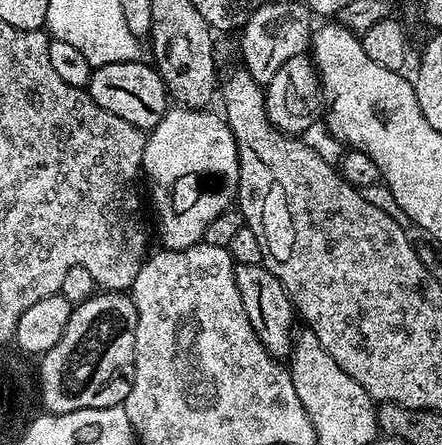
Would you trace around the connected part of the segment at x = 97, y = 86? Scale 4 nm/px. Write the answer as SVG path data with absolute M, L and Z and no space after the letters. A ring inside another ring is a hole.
M142 59L94 66L86 91L97 107L105 107L105 111L117 115L117 119L125 119L125 123L133 123L133 127L144 131L155 129L169 108L166 83L154 64L147 62L146 65Z

